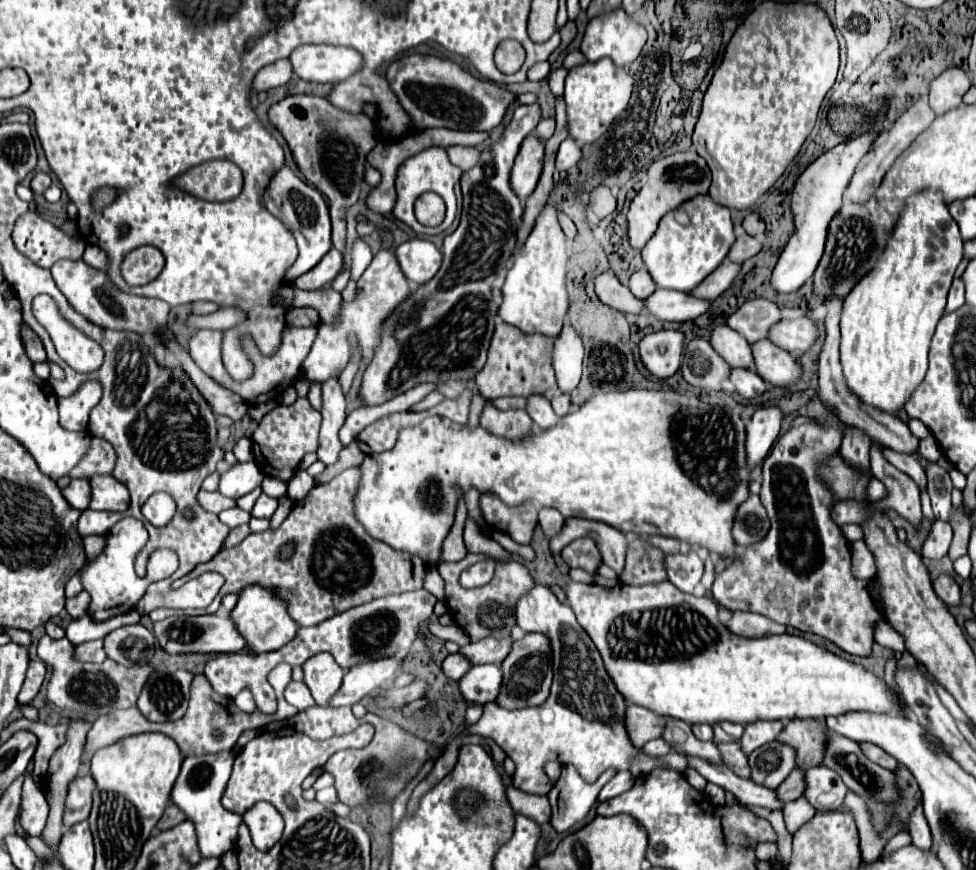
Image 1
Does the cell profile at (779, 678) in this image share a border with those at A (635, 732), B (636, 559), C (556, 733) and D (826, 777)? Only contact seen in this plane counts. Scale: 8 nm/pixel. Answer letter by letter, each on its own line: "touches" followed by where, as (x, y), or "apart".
A: touches (650, 709)
B: touches (642, 584)
C: touches (599, 653)
D: apart

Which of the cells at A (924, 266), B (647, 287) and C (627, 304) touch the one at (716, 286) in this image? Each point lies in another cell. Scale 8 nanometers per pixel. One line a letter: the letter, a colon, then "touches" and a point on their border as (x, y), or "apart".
A: apart
B: apart
C: apart

